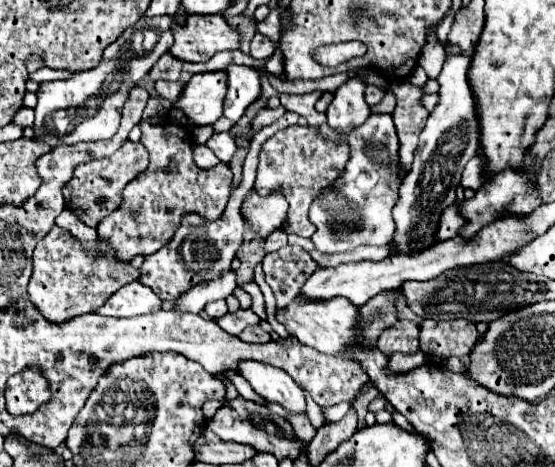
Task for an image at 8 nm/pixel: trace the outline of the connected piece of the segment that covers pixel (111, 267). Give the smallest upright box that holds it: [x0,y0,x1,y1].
[29,226,139,322]

